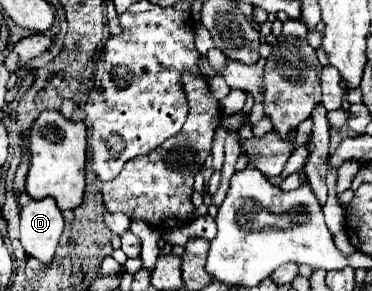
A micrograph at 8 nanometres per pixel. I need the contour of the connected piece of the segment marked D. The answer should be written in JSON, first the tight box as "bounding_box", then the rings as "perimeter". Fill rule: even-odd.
{"bounding_box":[20,198,64,264],"perimeter":[[[52,198],[28,200],[20,212],[20,242],[28,256],[50,264],[64,230],[62,212]]]}

